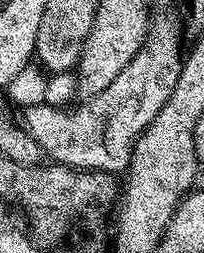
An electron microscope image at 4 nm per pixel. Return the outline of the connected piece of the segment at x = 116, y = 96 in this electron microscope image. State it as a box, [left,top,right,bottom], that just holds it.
[23,19,183,173]

